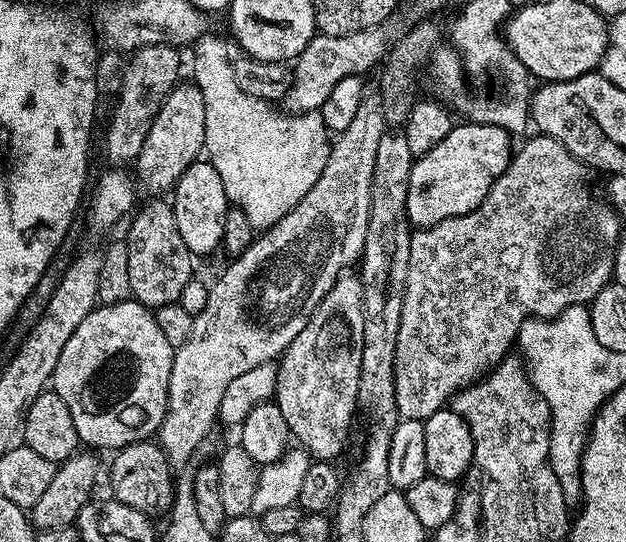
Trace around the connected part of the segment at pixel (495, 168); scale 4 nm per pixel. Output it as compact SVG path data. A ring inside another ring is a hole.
M455 123L454 128L428 154L417 157L408 181L407 218L415 229L431 228L448 218L476 210L512 159L512 136L500 126Z

